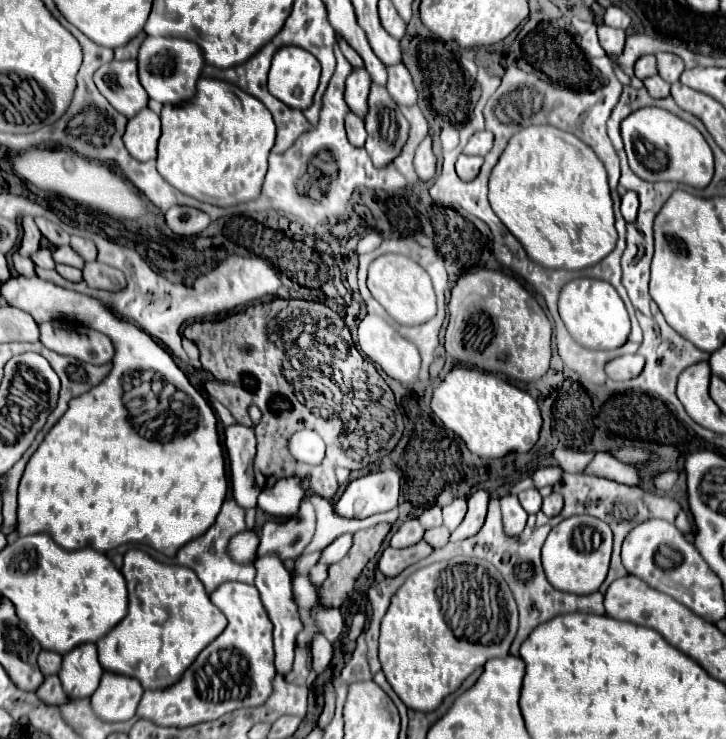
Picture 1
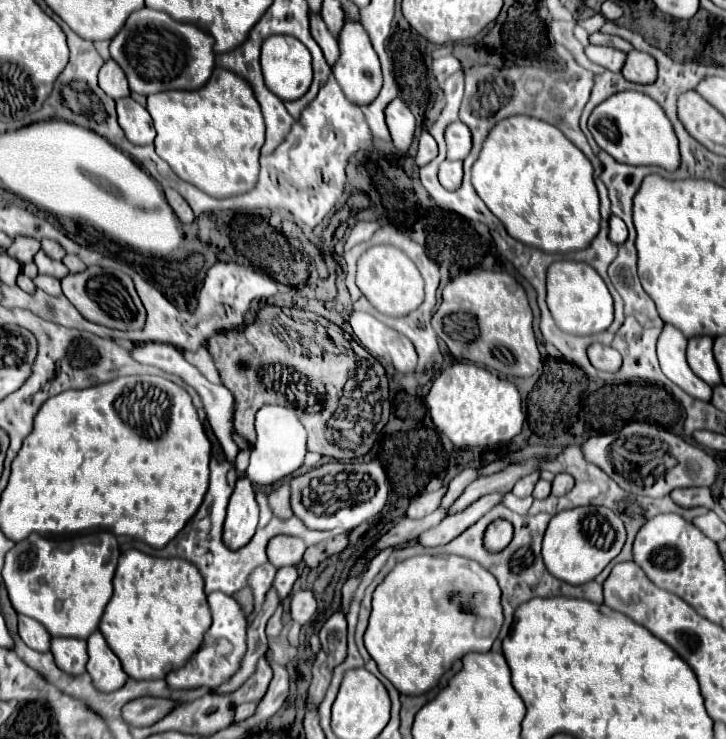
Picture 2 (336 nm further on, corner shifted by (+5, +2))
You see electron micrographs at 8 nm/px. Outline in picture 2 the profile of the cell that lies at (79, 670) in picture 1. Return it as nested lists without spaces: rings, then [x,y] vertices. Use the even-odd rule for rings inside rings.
[[[53,638],[51,652],[57,666],[69,674],[85,672],[87,664],[87,642],[79,638]]]

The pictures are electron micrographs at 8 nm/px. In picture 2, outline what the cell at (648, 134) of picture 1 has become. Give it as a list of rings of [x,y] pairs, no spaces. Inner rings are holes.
[[[625,90],[609,96],[589,116],[589,132],[601,150],[619,162],[633,166],[661,166],[669,172],[677,170],[679,144],[663,108],[649,96]]]

